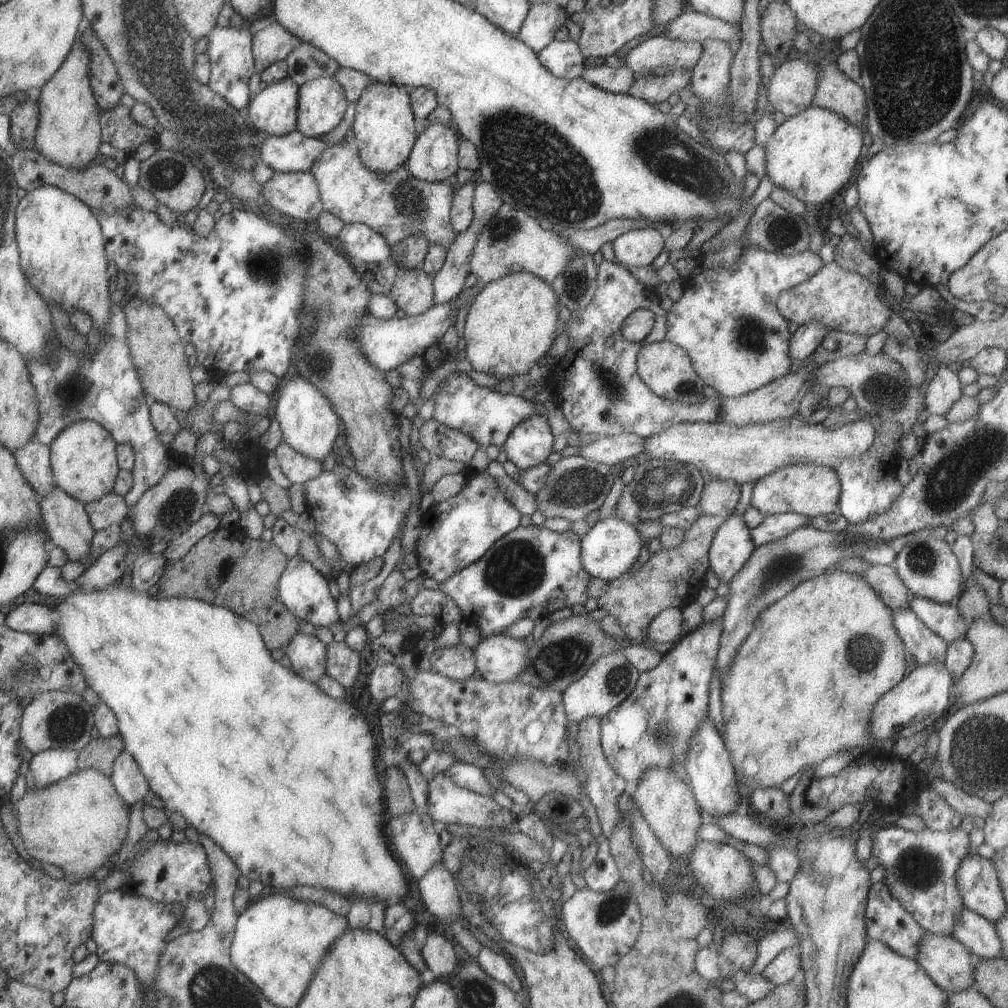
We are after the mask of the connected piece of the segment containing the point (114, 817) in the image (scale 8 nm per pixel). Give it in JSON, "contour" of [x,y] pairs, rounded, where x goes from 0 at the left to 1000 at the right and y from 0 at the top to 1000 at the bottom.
{"contour":[[[90,762],[75,765],[69,770],[66,770],[66,772],[57,774],[57,776],[53,776],[53,778],[47,778],[45,782],[25,782],[23,790],[21,790],[17,796],[11,796],[11,798],[16,806],[17,817],[15,821],[17,822],[17,829],[21,831],[23,840],[27,847],[29,847],[29,850],[41,854],[43,857],[58,859],[63,865],[63,868],[85,871],[90,865],[93,865],[93,863],[102,859],[114,845],[119,843],[120,839],[122,839],[122,835],[124,835],[124,830],[126,829],[127,810],[129,808],[128,800],[122,796],[121,792],[116,788],[109,772],[102,770],[100,766],[96,766]]]}

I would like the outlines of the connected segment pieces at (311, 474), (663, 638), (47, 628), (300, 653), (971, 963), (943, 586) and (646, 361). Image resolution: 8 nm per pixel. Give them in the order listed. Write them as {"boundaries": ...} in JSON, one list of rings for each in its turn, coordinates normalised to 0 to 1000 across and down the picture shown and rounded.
{"boundaries":[[[[279,438],[273,444],[272,452],[273,456],[275,456],[277,466],[279,466],[279,470],[281,470],[289,480],[302,480],[305,476],[316,472],[319,468],[319,458],[293,448],[293,446],[282,438]]],[[[664,603],[654,607],[642,621],[640,635],[660,639],[671,638],[676,631],[677,607],[674,603]]],[[[18,596],[15,603],[5,609],[5,620],[21,628],[53,629],[56,612],[49,601],[24,599]]],[[[298,626],[287,633],[280,646],[289,657],[289,664],[306,677],[314,677],[322,669],[322,640],[313,631]]],[[[919,925],[908,952],[926,974],[938,985],[967,980],[967,948],[949,932]]],[[[920,533],[919,535],[906,535],[893,544],[883,560],[889,567],[889,570],[896,576],[901,586],[908,592],[920,594],[933,600],[947,599],[947,594],[955,589],[958,577],[952,566],[950,554],[945,550],[943,543],[938,539],[937,535]]],[[[660,337],[639,338],[632,349],[630,363],[634,376],[651,393],[674,401],[693,401],[693,397],[697,397],[696,383],[698,381],[688,369],[686,357],[682,355],[678,345]]]]}

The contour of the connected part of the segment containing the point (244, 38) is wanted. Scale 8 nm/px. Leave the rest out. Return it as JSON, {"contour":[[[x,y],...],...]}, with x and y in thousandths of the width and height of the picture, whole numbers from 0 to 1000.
{"contour":[[[211,26],[205,36],[205,60],[208,75],[204,83],[217,97],[223,99],[233,109],[242,107],[248,101],[246,79],[252,71],[250,56],[250,34],[245,26],[242,28]]]}

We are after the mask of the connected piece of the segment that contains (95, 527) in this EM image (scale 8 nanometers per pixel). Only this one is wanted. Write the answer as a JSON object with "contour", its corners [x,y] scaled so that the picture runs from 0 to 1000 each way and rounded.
{"contour":[[[107,489],[99,496],[91,497],[83,502],[90,525],[93,528],[104,526],[110,520],[118,521],[126,514],[128,504],[118,490]]]}

